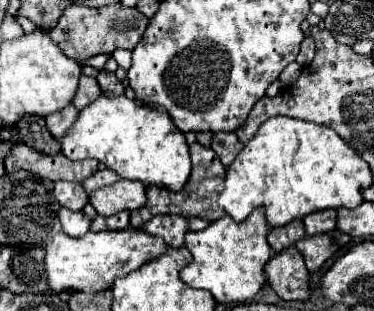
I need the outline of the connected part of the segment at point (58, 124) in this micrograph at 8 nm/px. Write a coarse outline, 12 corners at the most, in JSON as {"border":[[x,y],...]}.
{"border":[[74,105],[46,115],[46,127],[58,139],[72,125]]}

